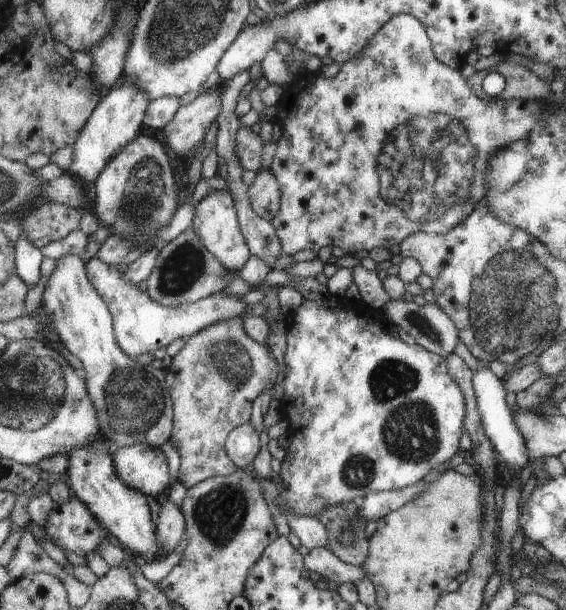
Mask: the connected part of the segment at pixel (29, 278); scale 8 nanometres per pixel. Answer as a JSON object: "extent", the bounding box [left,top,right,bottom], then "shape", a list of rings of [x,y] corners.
{"extent":[17,234,44,288],"shape":[[[21,234],[17,242],[18,275],[30,288],[38,286],[42,282],[42,264],[44,254],[42,250],[30,240],[30,236]]]}

